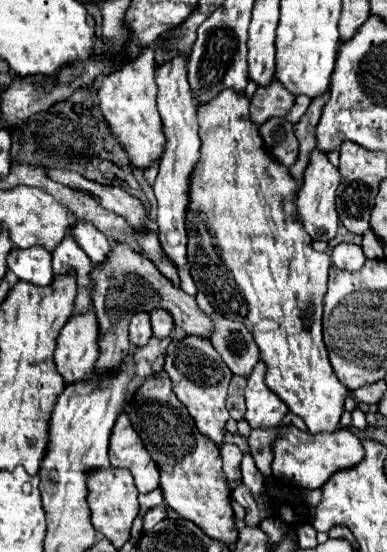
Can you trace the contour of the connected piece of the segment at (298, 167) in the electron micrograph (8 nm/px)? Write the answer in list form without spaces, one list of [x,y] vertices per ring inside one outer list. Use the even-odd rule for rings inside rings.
[[[326,92],[324,96],[312,100],[312,104],[308,106],[306,114],[300,118],[300,122],[294,126],[294,134],[300,142],[300,154],[298,154],[298,160],[294,162],[292,168],[288,168],[288,174],[298,182],[302,184],[302,176],[304,176],[304,170],[308,166],[308,160],[310,160],[310,152],[314,150],[316,146],[316,136],[314,136],[314,130],[316,130],[316,124],[320,120],[320,112],[324,108],[324,104],[328,102],[328,94]]]

